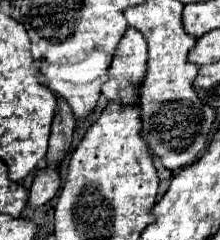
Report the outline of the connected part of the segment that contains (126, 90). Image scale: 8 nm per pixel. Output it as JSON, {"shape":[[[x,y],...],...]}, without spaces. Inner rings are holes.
{"shape":[[[128,28],[122,36],[114,60],[110,64],[110,78],[102,86],[102,94],[108,100],[134,102],[138,88],[146,74],[148,46],[142,34],[134,28]]]}

